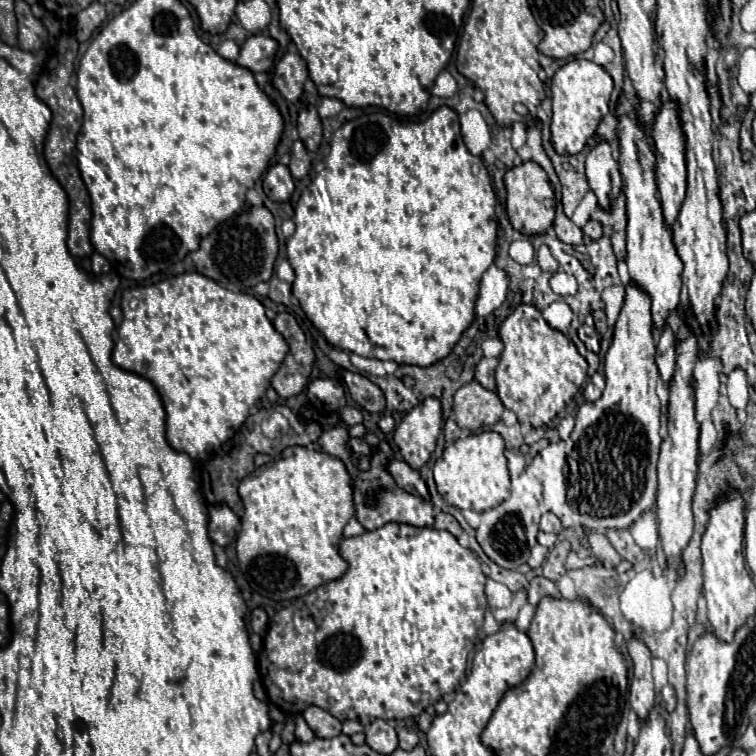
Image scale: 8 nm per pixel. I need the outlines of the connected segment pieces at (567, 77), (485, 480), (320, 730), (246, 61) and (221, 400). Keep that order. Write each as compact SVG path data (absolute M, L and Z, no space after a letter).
M576 58L568 62L554 74L550 86L552 110L554 110L550 130L552 130L552 144L556 152L568 156L568 154L580 154L584 150L586 142L594 136L600 120L608 114L612 88L614 82L610 74L602 66L584 58Z
M480 432L450 444L433 467L438 494L460 510L472 508L486 512L510 496L510 476L504 456L504 438L498 432Z
M308 706L304 710L304 718L318 738L332 738L342 732L342 722L318 706Z
M256 34L242 44L240 56L236 62L252 72L266 72L270 68L270 58L272 58L272 64L276 60L276 50L278 50L278 42L274 38Z
M184 272L152 286L130 288L122 294L120 308L124 322L118 330L112 360L122 370L134 372L154 384L166 410L166 438L176 452L186 452L190 458L216 448L220 442L214 438L230 438L240 430L250 406L264 396L272 376L288 354L286 340L254 296L230 292L198 272Z

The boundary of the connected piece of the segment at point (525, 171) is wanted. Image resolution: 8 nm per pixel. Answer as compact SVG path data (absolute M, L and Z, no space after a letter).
M524 162L520 166L514 166L506 172L504 176L506 190L508 190L508 202L506 202L506 212L508 218L520 234L526 236L538 236L546 234L546 230L552 226L554 216L556 216L556 196L554 188L546 176L546 172L536 164L536 162Z

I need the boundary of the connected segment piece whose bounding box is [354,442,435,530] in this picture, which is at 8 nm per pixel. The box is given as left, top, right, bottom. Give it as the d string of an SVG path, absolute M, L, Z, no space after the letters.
M380 442L378 452L370 460L370 470L360 472L356 480L356 492L354 492L354 506L356 506L356 518L366 530L376 530L388 522L404 522L410 526L432 526L435 520L434 508L430 502L426 502L420 496L408 494L406 490L398 488L394 478L384 468L386 462L392 458L392 450L386 442Z

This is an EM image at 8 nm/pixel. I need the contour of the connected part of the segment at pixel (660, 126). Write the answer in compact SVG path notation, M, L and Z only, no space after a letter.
M662 102L660 112L656 114L652 126L652 140L654 140L654 154L656 154L656 184L660 192L660 204L664 214L664 224L670 228L680 212L684 194L686 194L686 164L684 164L684 140L680 140L680 124L676 124L676 112L672 112L672 104Z

